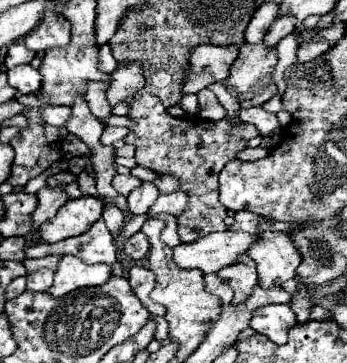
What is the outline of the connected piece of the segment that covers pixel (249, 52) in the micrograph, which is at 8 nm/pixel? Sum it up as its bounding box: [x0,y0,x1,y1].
[223,44,277,92]

